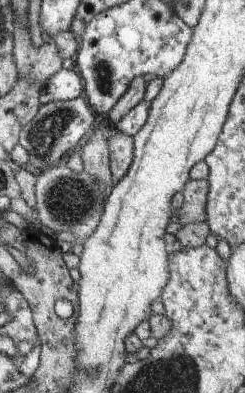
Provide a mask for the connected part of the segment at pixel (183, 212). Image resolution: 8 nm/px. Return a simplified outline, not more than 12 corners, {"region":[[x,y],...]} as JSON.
{"region":[[208,180],[185,184],[183,206],[175,220],[181,226],[206,221]]}

